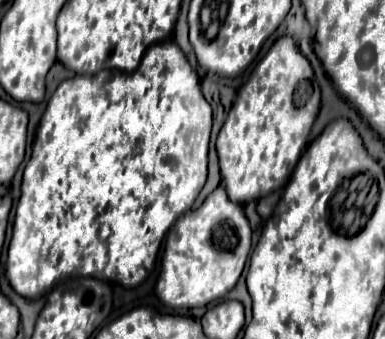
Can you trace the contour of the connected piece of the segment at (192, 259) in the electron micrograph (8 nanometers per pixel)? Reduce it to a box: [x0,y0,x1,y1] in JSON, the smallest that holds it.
[155,184,251,308]

